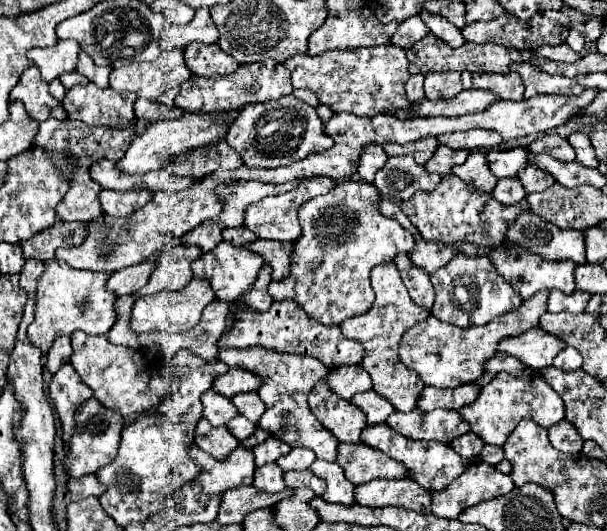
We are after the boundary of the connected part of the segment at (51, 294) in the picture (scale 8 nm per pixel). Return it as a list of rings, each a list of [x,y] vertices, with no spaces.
[[[45,261],[45,271],[37,283],[37,303],[35,303],[35,319],[29,325],[29,341],[39,347],[43,353],[51,347],[51,343],[61,335],[71,335],[73,331],[85,331],[89,335],[105,335],[115,323],[115,297],[107,291],[109,273],[93,273],[79,271],[69,267],[65,261]]]

